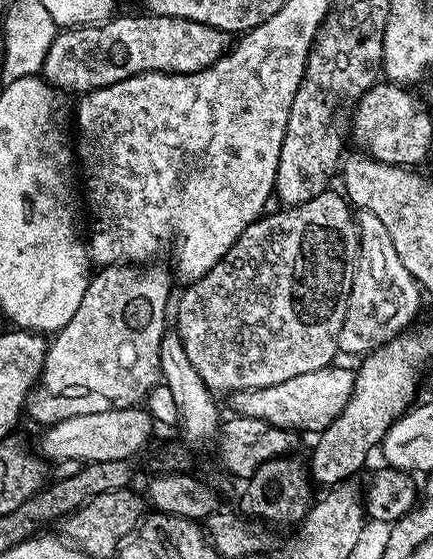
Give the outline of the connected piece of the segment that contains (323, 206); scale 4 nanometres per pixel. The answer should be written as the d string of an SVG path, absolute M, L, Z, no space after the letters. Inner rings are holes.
M328 190L309 202L293 207L282 207L282 212L270 211L253 221L247 230L243 230L240 238L223 254L215 266L207 270L199 279L192 281L186 291L182 291L179 302L179 316L175 331L181 336L181 341L191 360L191 366L201 376L202 382L210 389L229 388L228 390L244 390L261 388L264 384L274 384L287 378L295 378L295 374L311 374L311 370L323 370L334 363L339 356L337 339L343 326L345 305L349 291L352 288L354 265L357 263L360 238L357 230L357 217L348 199L340 191Z

